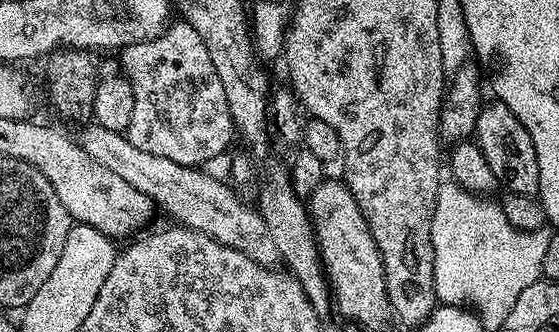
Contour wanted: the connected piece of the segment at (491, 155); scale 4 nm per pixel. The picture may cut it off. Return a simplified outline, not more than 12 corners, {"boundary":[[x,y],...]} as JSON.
{"boundary":[[501,100],[478,114],[475,143],[509,193],[538,189],[532,135]]}

